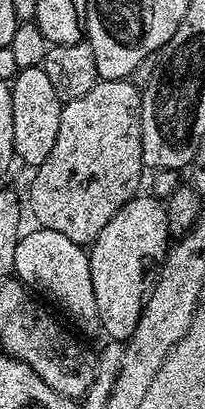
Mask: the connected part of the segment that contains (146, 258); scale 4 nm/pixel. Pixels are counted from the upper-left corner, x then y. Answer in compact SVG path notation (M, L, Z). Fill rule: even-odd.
M135 195L131 201L124 203L124 207L120 207L120 211L116 211L116 215L108 219L108 227L100 231L100 235L88 249L92 271L92 291L96 294L97 324L102 325L103 331L107 333L105 336L109 340L123 343L130 340L142 318L142 306L148 296L146 273L153 274L161 266L172 245L165 204L153 195L142 196Z

